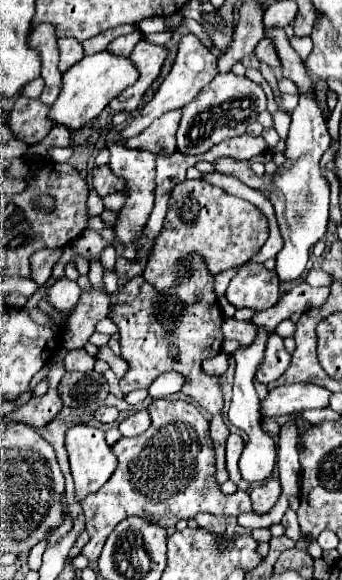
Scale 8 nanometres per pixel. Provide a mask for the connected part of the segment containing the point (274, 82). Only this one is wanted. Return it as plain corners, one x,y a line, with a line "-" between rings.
260,63
260,72
263,75
263,77
267,80
267,82
269,83
269,85
274,93
274,96
275,96
279,109
281,111
286,112
289,115
291,115
291,112
287,111
283,107
283,105
280,103
280,91
278,89
278,80
276,79
271,68
269,68
269,66
265,66
265,64
263,64
263,63

